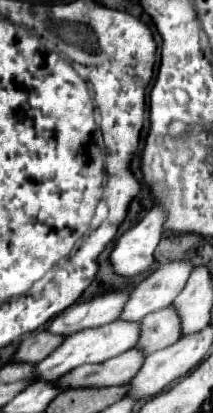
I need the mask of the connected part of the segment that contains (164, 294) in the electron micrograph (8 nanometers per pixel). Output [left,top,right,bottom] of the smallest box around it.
[119,262,191,322]

